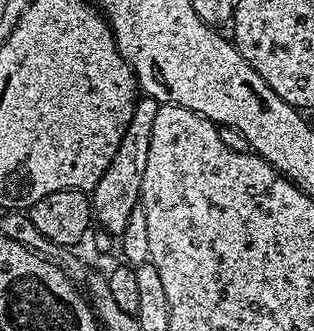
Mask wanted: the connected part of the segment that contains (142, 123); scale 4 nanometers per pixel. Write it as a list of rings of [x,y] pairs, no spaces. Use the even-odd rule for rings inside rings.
[[[139,97],[134,104],[132,120],[128,120],[128,128],[124,128],[124,140],[116,148],[116,156],[112,156],[112,164],[100,176],[92,191],[92,218],[102,225],[101,229],[111,236],[124,232],[128,224],[128,216],[132,216],[132,208],[140,205],[142,197],[142,181],[144,168],[148,165],[148,144],[152,144],[152,123],[156,120],[159,103],[155,98]]]

